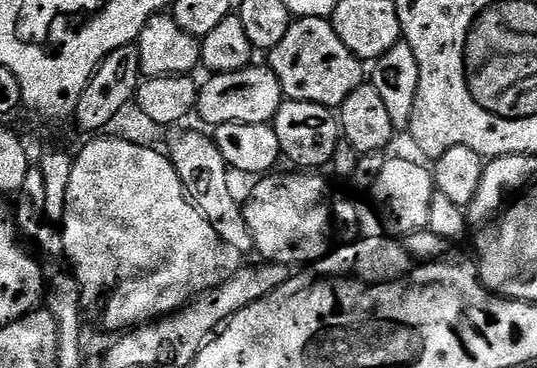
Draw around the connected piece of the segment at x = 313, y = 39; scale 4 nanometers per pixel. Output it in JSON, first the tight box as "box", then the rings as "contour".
{"box":[268,17,364,109],"contour":[[[325,17],[297,18],[278,48],[269,50],[268,57],[268,68],[280,79],[283,98],[292,101],[320,103],[334,109],[364,84],[363,62],[340,43],[340,35]]]}

